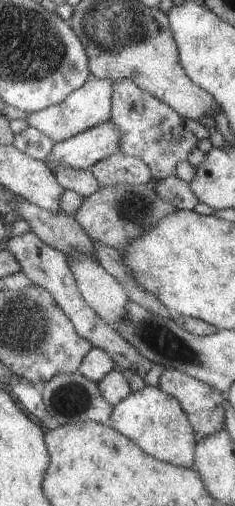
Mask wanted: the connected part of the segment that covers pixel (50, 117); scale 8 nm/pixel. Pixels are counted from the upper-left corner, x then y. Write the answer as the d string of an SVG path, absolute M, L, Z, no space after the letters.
M93 78L82 88L75 90L65 101L47 109L29 113L26 123L46 133L54 143L63 143L79 133L93 129L111 120L113 111L114 81L105 78Z

